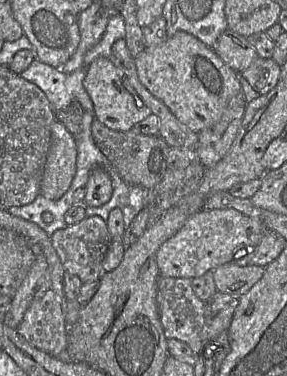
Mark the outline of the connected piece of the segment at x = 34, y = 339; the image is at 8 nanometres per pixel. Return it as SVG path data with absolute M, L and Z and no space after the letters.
M51 288L31 303L17 331L35 348L65 358L66 324L60 299Z

